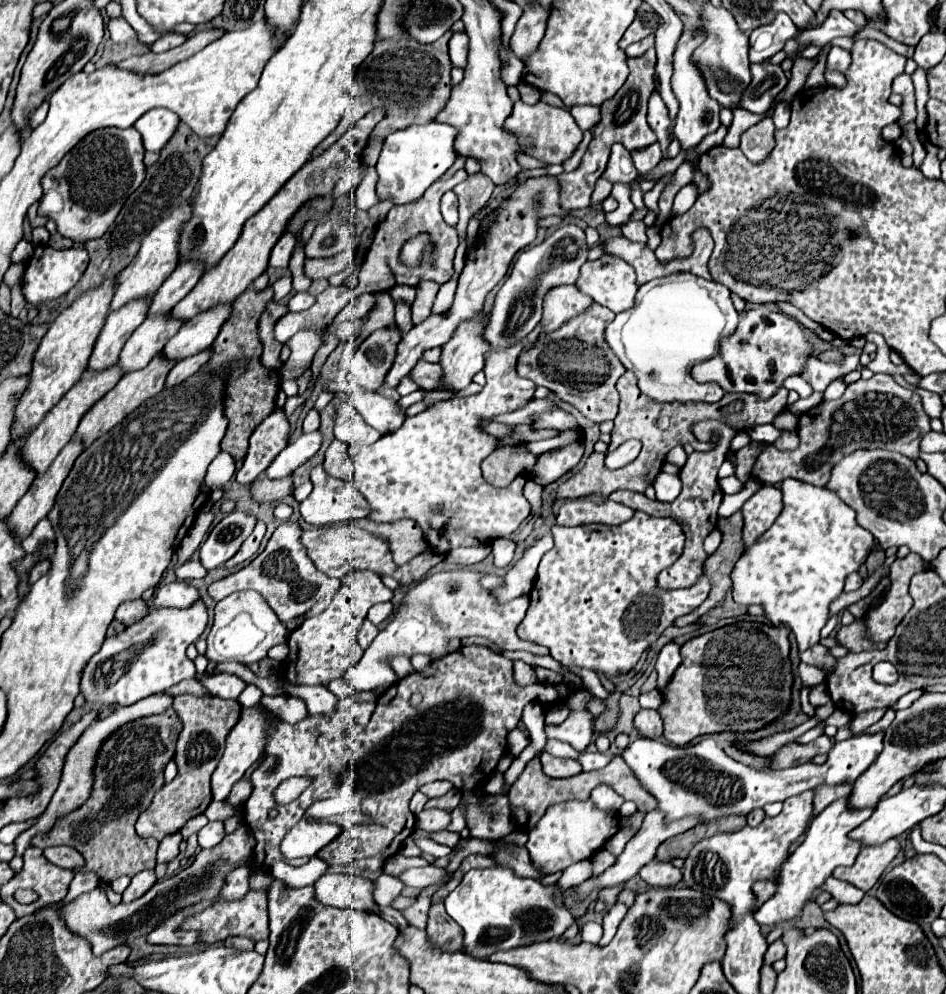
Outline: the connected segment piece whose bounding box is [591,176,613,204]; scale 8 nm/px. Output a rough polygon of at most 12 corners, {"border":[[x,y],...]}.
{"border":[[607,178],[597,180],[591,202],[605,200],[611,194],[611,184]]}

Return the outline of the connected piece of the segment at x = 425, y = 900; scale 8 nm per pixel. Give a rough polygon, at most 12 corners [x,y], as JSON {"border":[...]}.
{"border":[[425,888],[413,906],[401,910],[409,926],[425,930],[431,894]]}

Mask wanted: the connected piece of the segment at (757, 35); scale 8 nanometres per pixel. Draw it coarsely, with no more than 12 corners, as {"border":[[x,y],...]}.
{"border":[[787,14],[755,28],[749,60],[765,62],[797,36]]}

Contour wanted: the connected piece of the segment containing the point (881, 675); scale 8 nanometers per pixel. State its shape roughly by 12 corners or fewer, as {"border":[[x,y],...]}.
{"border":[[889,662],[873,668],[873,678],[883,684],[897,682],[897,670]]}

